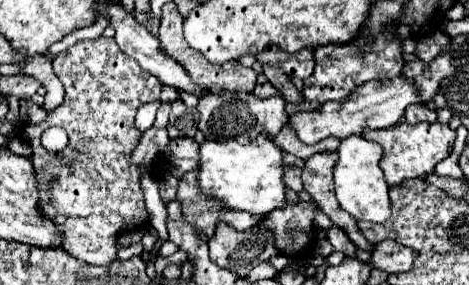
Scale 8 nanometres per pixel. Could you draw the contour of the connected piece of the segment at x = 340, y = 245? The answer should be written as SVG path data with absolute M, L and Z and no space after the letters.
M332 227L330 231L328 231L328 239L330 239L330 243L334 245L334 249L336 251L342 251L346 257L356 257L356 251L358 251L358 247L346 237L346 233L340 229L340 227Z

